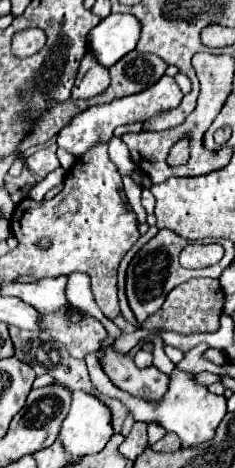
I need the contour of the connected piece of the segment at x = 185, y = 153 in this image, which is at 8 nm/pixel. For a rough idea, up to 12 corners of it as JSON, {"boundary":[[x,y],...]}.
{"boundary":[[188,136],[172,146],[166,160],[170,166],[182,166],[190,158]]}

